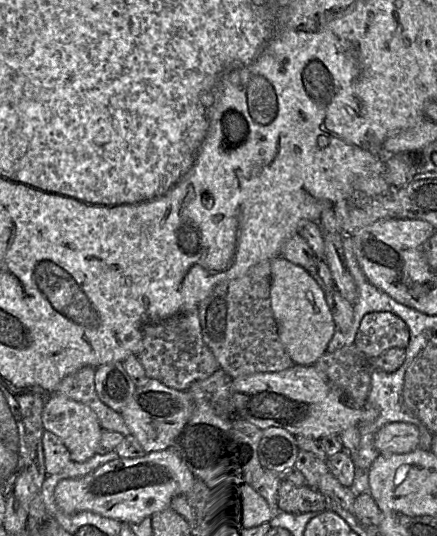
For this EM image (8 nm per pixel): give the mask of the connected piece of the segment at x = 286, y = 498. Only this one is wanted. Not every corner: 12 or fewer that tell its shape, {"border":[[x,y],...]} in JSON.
{"border":[[280,480],[277,508],[301,514],[328,510],[318,489]]}

